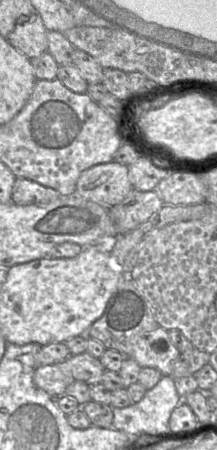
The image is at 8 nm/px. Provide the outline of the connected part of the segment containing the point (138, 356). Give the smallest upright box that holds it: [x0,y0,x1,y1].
[131,326,181,376]

